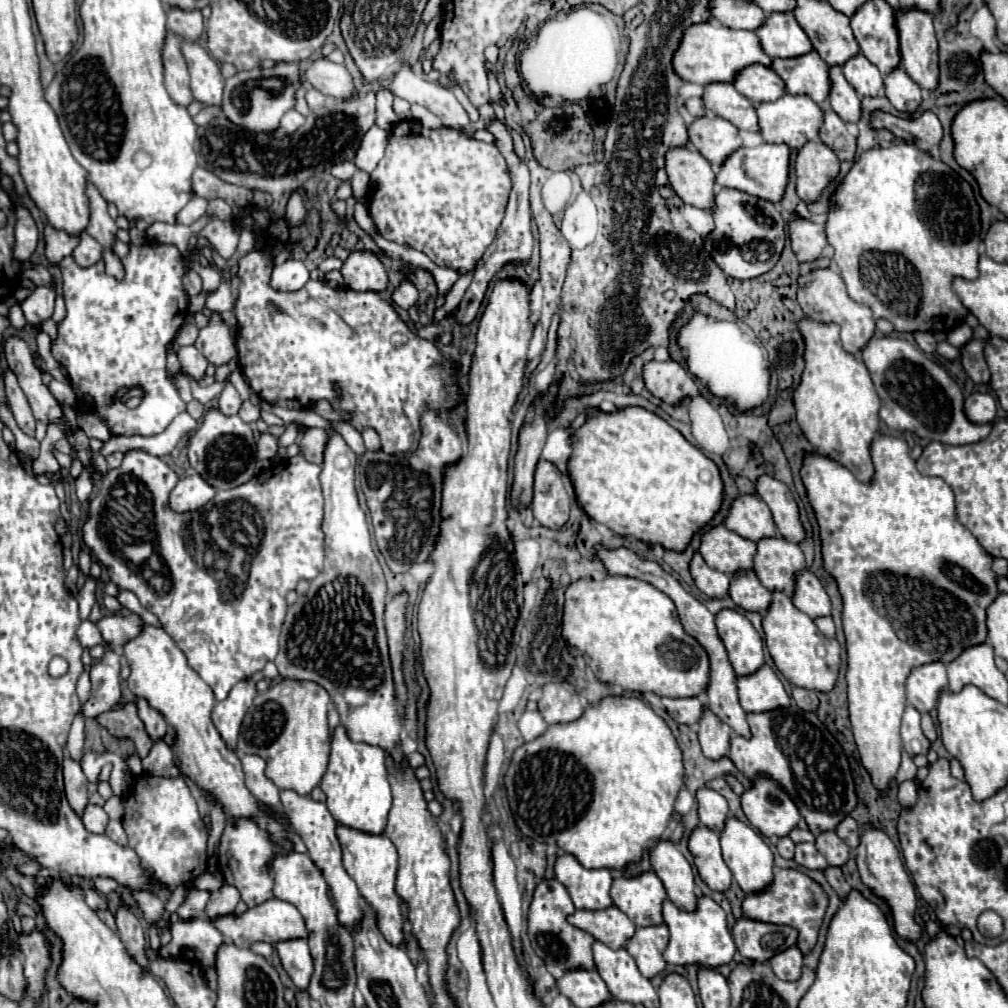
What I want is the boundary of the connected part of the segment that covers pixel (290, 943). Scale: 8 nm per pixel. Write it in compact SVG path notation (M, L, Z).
M286 939L282 943L276 943L276 951L280 955L286 973L292 977L294 985L298 989L306 989L310 975L314 971L308 943L302 939Z

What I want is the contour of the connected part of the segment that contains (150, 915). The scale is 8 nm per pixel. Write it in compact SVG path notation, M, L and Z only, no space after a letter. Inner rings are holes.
M134 891L134 897L138 901L140 911L144 913L144 919L150 925L156 923L156 921L160 921L160 917L164 915L164 903L156 895L152 895L148 891Z

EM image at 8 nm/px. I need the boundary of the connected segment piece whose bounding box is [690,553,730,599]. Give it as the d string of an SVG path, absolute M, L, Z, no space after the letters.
M694 553L690 571L692 571L696 587L702 593L706 593L710 599L722 599L728 595L730 577L726 573L720 573L720 571L714 571L712 567L708 567L700 553Z

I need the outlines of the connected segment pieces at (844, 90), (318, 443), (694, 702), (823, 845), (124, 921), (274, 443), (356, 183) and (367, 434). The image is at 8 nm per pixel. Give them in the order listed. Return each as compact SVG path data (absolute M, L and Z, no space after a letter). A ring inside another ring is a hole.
M830 67L830 77L832 77L832 91L830 91L832 109L840 115L842 121L858 123L862 115L860 95L854 91L854 87L850 87L840 67Z
M308 429L308 431L302 435L302 443L300 443L302 455L304 455L310 463L322 465L326 443L328 443L328 431L324 431L324 429Z
M686 697L686 699L662 699L666 711L670 713L670 717L678 723L686 723L686 725L694 725L700 721L702 713L704 713L704 705L698 701L698 697Z
M826 831L816 837L816 849L826 857L828 865L832 867L842 867L850 859L850 847L838 839L834 831Z
M120 901L120 907L118 907L118 911L116 911L116 925L118 925L118 935L120 935L120 939L122 939L124 945L126 945L126 951L128 951L142 967L146 967L148 961L146 961L146 955L144 955L146 941L144 941L142 927L140 927L138 917L128 909L128 905L126 905L124 901Z
M264 433L258 439L258 459L272 459L278 449L278 437Z
M356 169L356 173L352 175L352 189L356 201L360 201L368 193L368 187L370 187L370 175L362 169Z
M372 428L365 429L362 432L362 437L364 440L364 444L366 449L370 451L377 451L381 449L381 443L378 433L374 431Z

